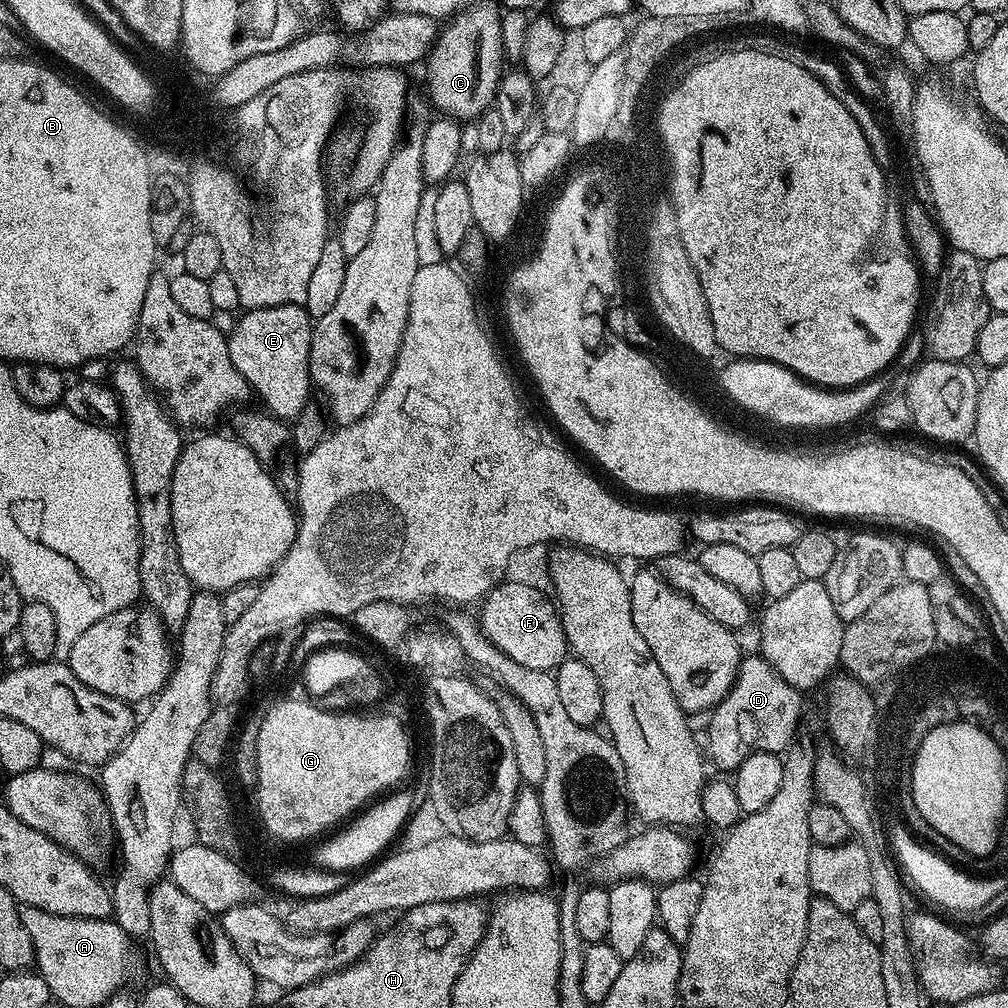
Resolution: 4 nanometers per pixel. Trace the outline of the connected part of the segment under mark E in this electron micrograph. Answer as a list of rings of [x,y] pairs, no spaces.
[[[287,304],[269,308],[253,308],[239,317],[240,321],[227,333],[230,362],[246,378],[249,389],[260,395],[260,400],[271,415],[291,421],[310,402],[308,388],[313,387],[308,373],[313,317],[303,306]]]

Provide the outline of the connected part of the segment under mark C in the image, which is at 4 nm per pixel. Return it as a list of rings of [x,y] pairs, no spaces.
[[[472,4],[461,8],[439,29],[432,49],[426,57],[428,64],[428,96],[437,108],[437,113],[457,122],[475,121],[485,111],[493,107],[496,99],[496,87],[505,71],[504,65],[504,28],[500,25],[501,9],[492,4]]]

